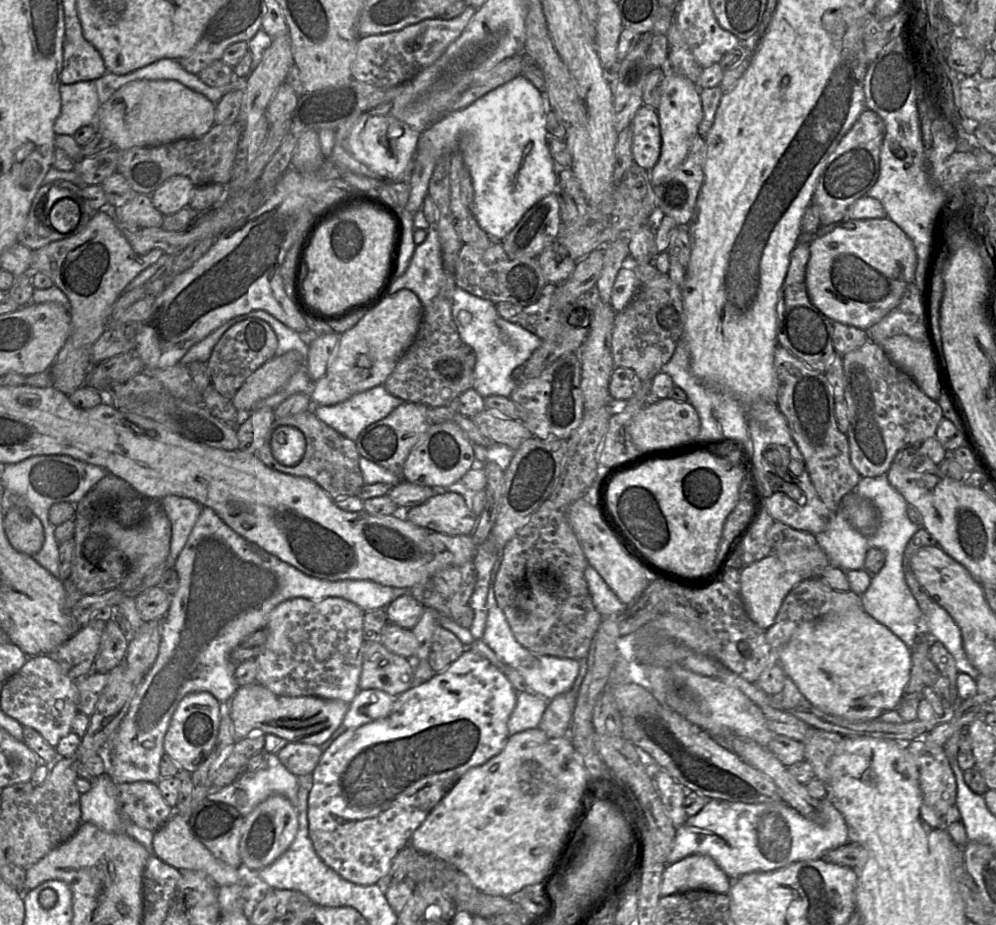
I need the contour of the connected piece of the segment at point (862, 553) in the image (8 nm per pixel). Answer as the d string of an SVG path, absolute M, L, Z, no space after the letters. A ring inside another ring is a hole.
M840 505L836 512L830 513L827 528L816 534L819 546L829 558L830 565L842 568L844 571L864 569L865 558L870 549L867 538L859 533L840 512Z

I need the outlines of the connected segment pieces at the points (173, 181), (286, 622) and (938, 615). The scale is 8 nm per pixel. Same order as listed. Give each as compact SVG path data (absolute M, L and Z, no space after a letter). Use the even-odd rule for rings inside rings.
M174 175L164 181L151 195L154 207L164 216L187 207L195 188L186 176Z
M294 598L281 603L270 614L265 627L267 640L263 652L255 659L255 682L279 696L314 696L350 704L360 690L362 648L365 643L364 615L365 612L359 606L342 598L325 598L319 601Z
M934 600L929 610L923 613L923 627L933 640L941 642L953 656L958 672L966 673L976 681L980 673L970 664L966 656L959 626Z

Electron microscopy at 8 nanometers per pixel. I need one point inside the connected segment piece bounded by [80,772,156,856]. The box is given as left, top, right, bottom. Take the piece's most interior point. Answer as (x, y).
(99, 806)

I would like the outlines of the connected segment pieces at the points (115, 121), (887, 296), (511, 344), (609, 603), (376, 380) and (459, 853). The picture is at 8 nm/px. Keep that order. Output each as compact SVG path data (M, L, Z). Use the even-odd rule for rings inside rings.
M138 80L122 86L100 105L95 129L98 128L118 150L160 146L202 137L214 125L215 108L216 104L179 81Z
M846 219L831 232L810 242L806 267L806 288L810 301L833 322L869 328L880 321L900 302L906 287L914 282L917 255L911 239L891 219Z
M458 286L454 289L451 314L461 340L466 345L469 345L476 355L472 389L483 398L491 395L510 397L516 388L516 383L511 378L512 371L518 366L525 364L533 352L541 346L543 340L520 325L500 317L496 310L496 304L492 301L474 296ZM503 336L508 336L509 341L504 342Z
M588 565L584 571L592 602L602 617L621 614L628 606L625 605L606 584L602 576Z
M408 289L389 294L379 306L368 310L351 329L340 335L325 375L314 382L313 405L331 406L351 396L383 385L413 343L423 315L418 297Z
M539 727L524 730L509 736L500 753L493 756L485 764L469 769L431 810L424 822L410 838L408 846L416 851L444 860L468 877L473 886L480 892L491 896L510 897L523 888L539 885L546 874L552 857L558 850L563 836L568 828L571 815L574 813L578 800L588 779L587 771L580 756L575 751L572 739L567 736L552 738Z

